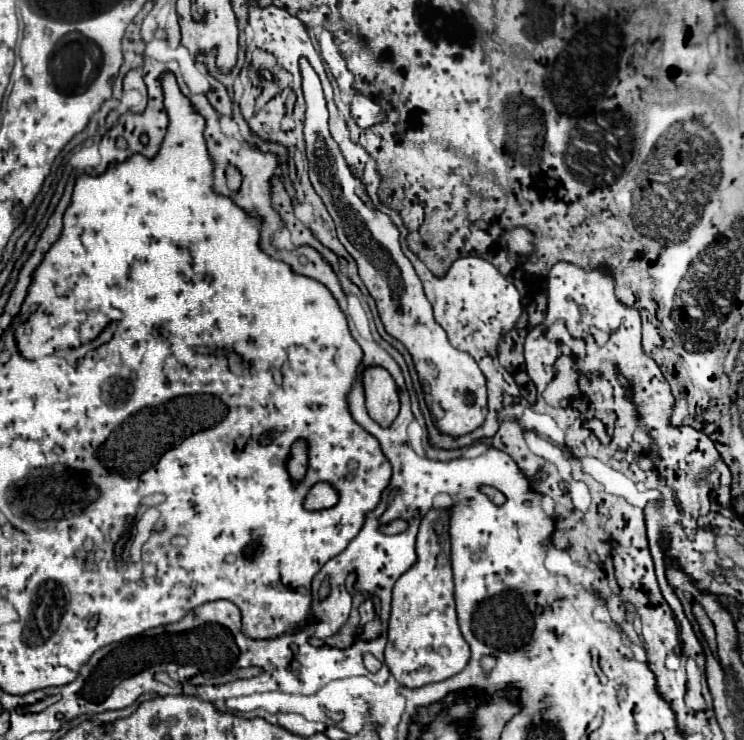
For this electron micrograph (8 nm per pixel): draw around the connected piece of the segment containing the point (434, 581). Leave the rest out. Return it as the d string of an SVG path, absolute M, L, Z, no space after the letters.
M434 508L422 518L422 528L416 542L418 560L404 572L392 591L391 613L388 620L386 666L392 676L406 688L420 688L432 682L446 680L462 672L470 660L470 646L466 644L454 608L454 582L450 568L450 508Z

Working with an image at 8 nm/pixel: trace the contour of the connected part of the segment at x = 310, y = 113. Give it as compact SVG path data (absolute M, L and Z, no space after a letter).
M300 58L300 72L302 72L302 88L304 88L304 98L306 98L306 120L304 120L304 140L306 140L306 154L308 154L308 162L310 162L310 182L314 186L314 190L318 192L318 196L322 198L322 202L326 204L330 216L334 218L336 230L338 230L338 240L344 244L344 248L352 254L352 258L358 264L360 270L360 278L366 284L370 296L376 300L376 308L380 312L380 320L386 328L386 332L394 338L398 338L408 352L414 358L420 382L422 382L422 390L426 394L426 404L434 404L438 402L442 406L442 410L446 412L444 418L440 418L436 422L438 430L450 436L462 436L468 434L472 430L476 430L484 418L486 418L486 380L484 374L480 372L478 364L474 362L474 358L466 352L456 350L448 338L446 332L436 324L434 316L432 316L432 306L424 294L422 282L412 266L412 262L404 256L402 246L400 246L400 230L396 228L396 224L392 222L392 218L380 210L376 210L372 206L372 202L362 194L360 196L360 184L354 178L350 166L346 164L340 146L334 142L330 128L328 128L328 108L326 108L326 100L324 100L324 90L320 84L318 74L314 72L314 68L310 66L310 62L306 58Z

